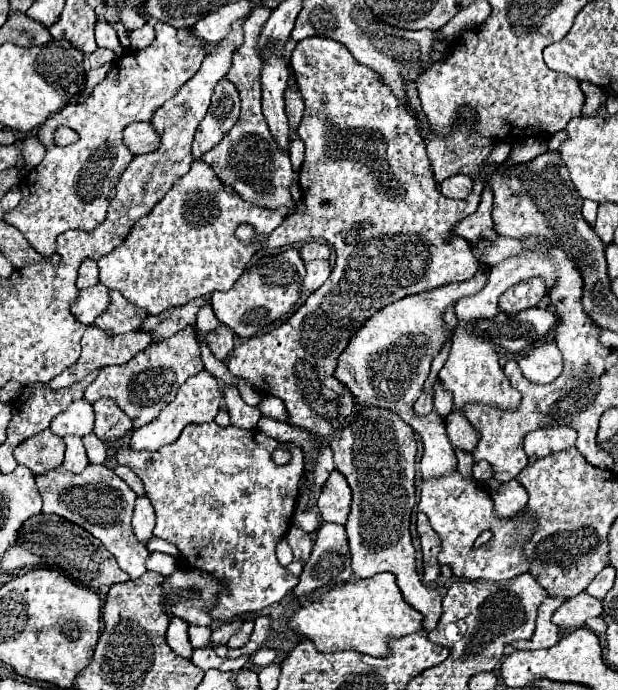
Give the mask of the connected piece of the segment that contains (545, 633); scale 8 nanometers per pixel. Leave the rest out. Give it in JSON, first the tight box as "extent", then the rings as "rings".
{"extent":[513,597,563,651],"rings":[[[547,597],[543,605],[539,607],[537,615],[537,629],[529,641],[515,641],[513,647],[521,651],[533,651],[533,649],[547,649],[553,647],[559,641],[559,627],[551,623],[553,611],[563,603],[563,597]]]}

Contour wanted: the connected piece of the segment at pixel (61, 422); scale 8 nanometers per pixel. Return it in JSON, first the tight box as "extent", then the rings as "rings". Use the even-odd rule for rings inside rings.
{"extent":[51,399,95,437],"rings":[[[79,399],[75,403],[69,405],[69,409],[61,415],[57,415],[51,421],[51,431],[59,437],[67,437],[67,435],[75,435],[75,437],[85,437],[93,431],[95,425],[95,413],[93,413],[93,405],[85,399]]]}

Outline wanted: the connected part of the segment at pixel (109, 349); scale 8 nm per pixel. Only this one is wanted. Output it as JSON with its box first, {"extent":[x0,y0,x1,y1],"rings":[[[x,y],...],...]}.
{"extent":[45,325,151,389],"rings":[[[87,325],[85,329],[85,335],[81,339],[81,357],[79,361],[75,361],[75,365],[69,365],[67,369],[63,369],[63,373],[59,373],[57,377],[53,377],[51,381],[45,383],[45,387],[49,389],[65,389],[65,387],[71,387],[79,381],[85,379],[85,375],[89,375],[93,369],[97,367],[105,367],[105,365],[119,365],[119,363],[127,363],[135,353],[143,351],[149,343],[151,343],[151,333],[147,331],[135,331],[135,333],[123,333],[123,335],[109,335],[107,331],[99,329],[97,325]]]}

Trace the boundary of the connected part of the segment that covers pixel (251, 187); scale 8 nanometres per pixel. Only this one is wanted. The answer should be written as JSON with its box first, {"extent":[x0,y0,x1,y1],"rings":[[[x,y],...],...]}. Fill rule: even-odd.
{"extent":[203,3,299,213],"rings":[[[259,3],[251,11],[251,17],[247,17],[243,23],[243,43],[239,49],[235,49],[231,69],[225,75],[227,79],[233,81],[233,85],[241,85],[241,117],[227,133],[227,137],[221,141],[221,145],[203,155],[203,161],[217,173],[223,185],[231,187],[241,199],[265,209],[287,207],[289,213],[295,213],[295,199],[291,197],[291,185],[299,181],[299,173],[291,167],[289,157],[279,149],[279,145],[275,145],[275,139],[271,137],[267,121],[261,111],[263,55],[259,53],[257,45],[261,43],[261,31],[269,15],[271,9]]]}

